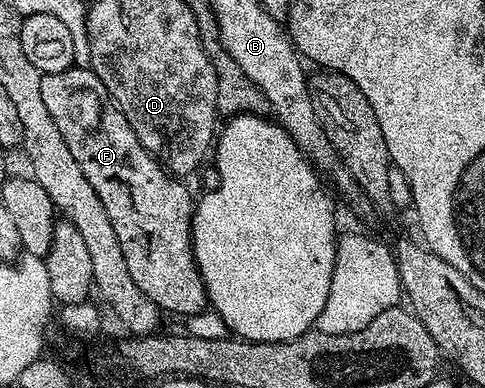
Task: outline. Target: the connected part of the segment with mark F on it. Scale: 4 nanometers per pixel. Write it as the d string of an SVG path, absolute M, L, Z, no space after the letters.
M73 67L43 74L42 100L46 102L58 131L62 131L66 147L70 147L74 159L78 159L82 175L86 175L98 199L102 199L102 207L106 207L106 215L110 215L114 235L118 235L118 247L122 247L126 268L134 283L138 283L140 290L165 314L205 312L208 292L204 290L204 280L200 278L200 269L192 254L194 197L188 194L187 187L180 182L183 180L169 173L150 151L146 151L146 147L142 147L138 135L134 135L134 127L126 123L126 115L122 115L120 108L113 103L102 79L98 79L91 68Z

